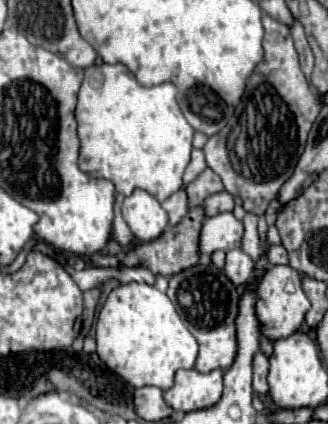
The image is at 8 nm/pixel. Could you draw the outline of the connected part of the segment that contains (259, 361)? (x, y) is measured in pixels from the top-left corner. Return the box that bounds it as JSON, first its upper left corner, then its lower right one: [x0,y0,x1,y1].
[253,352,269,394]

